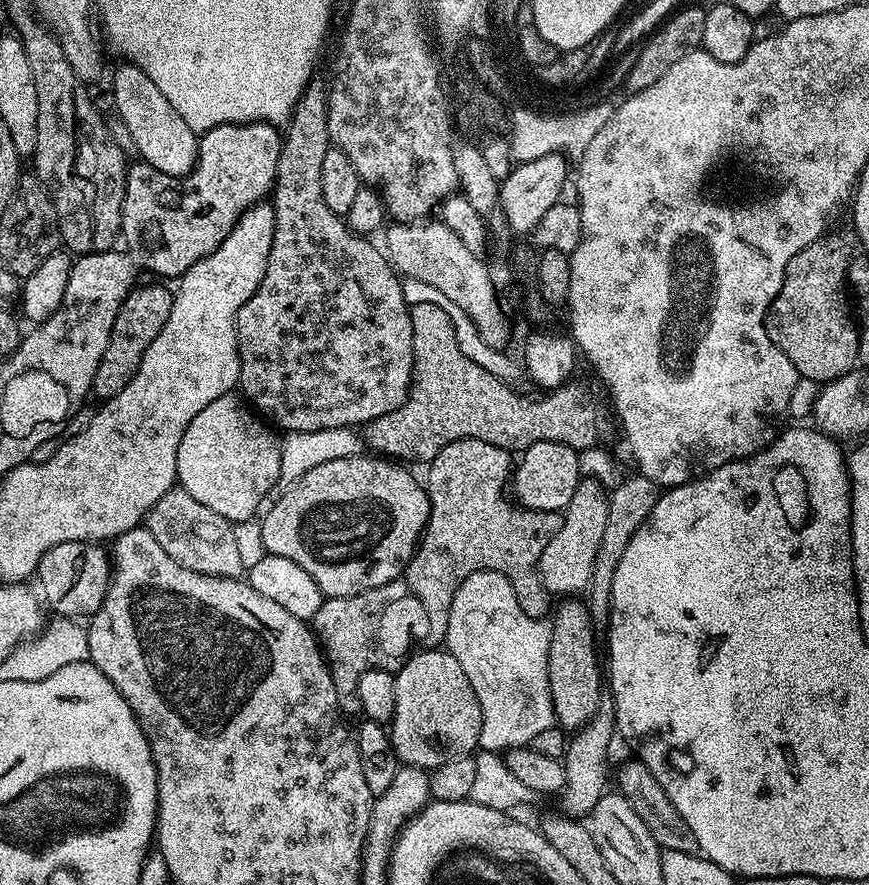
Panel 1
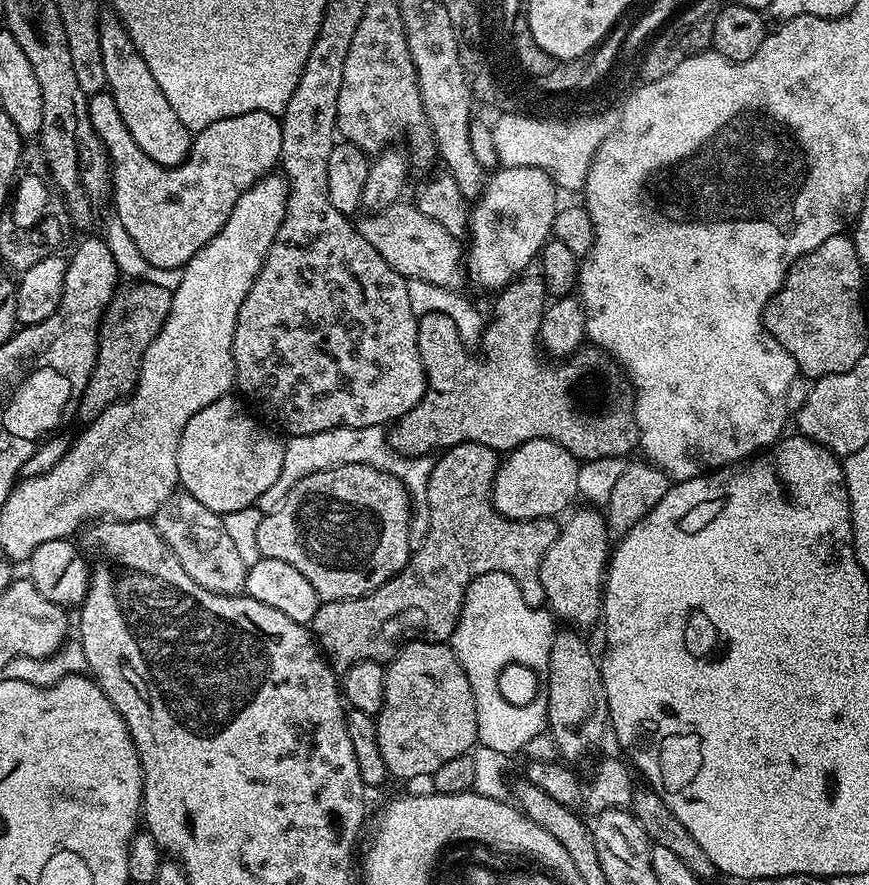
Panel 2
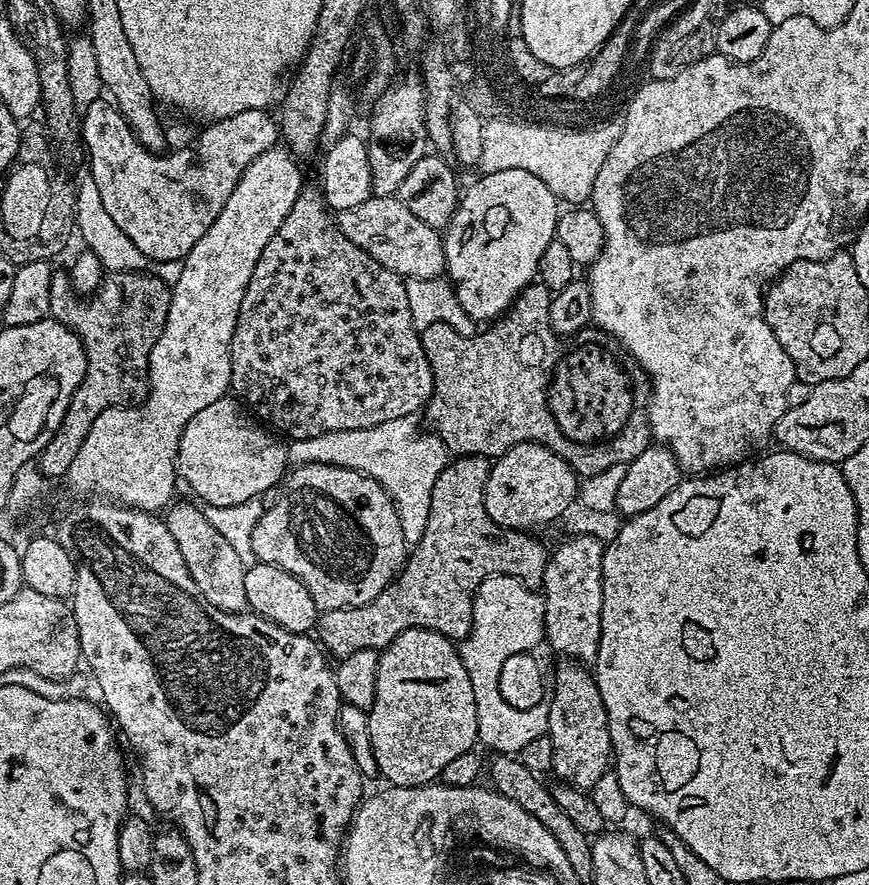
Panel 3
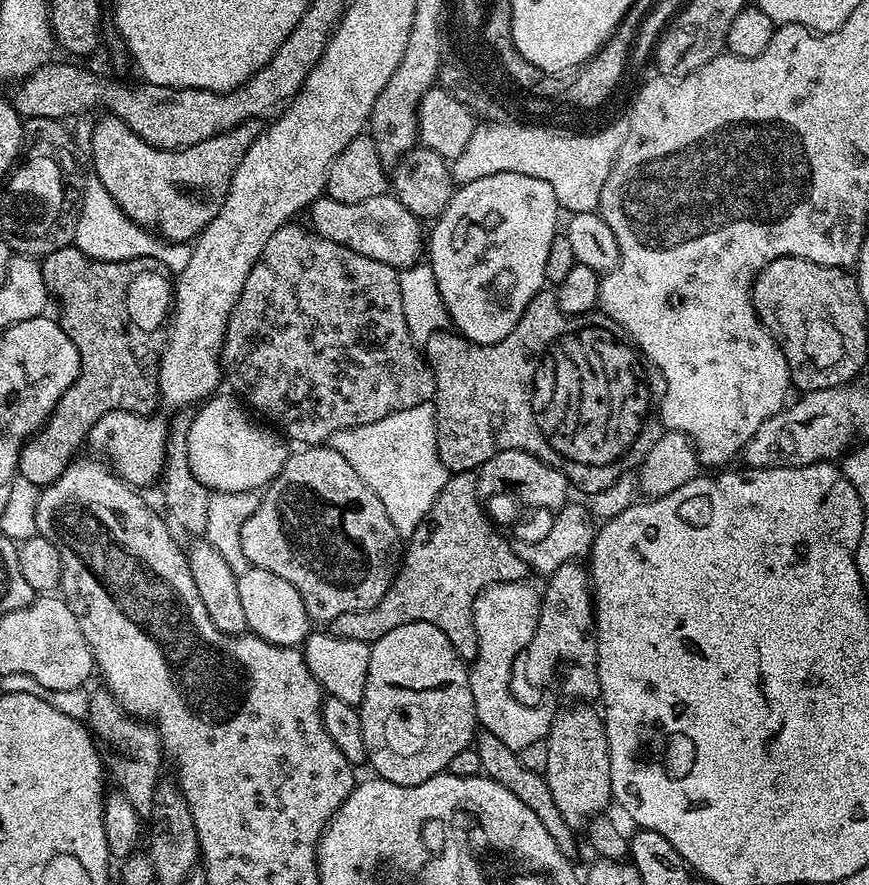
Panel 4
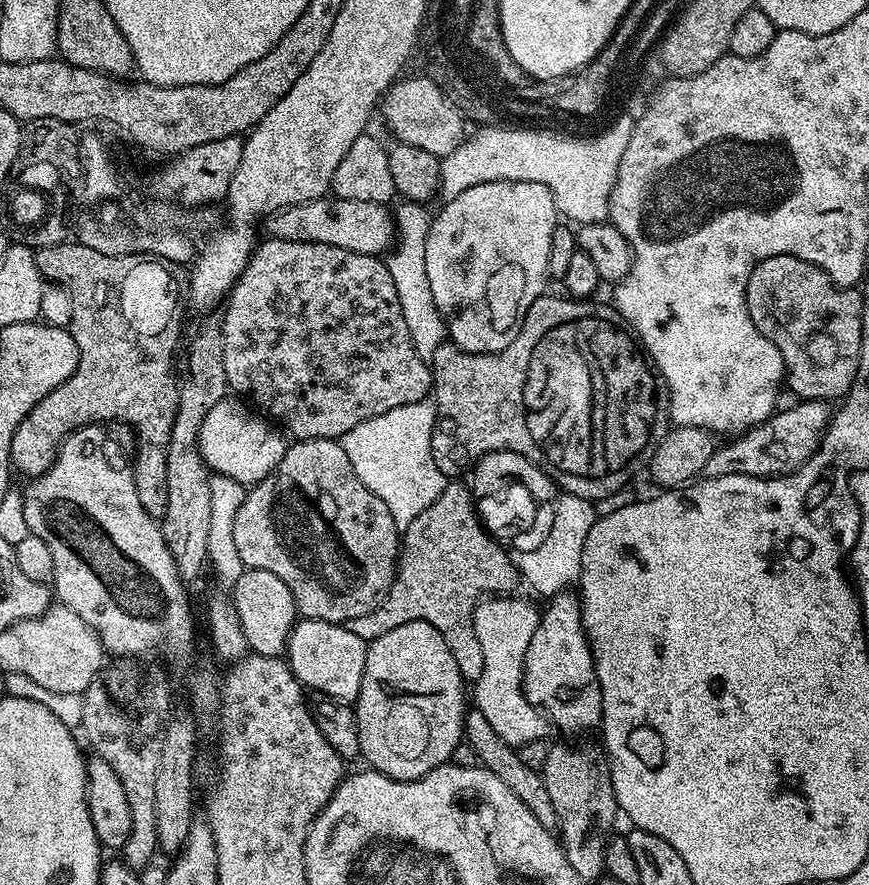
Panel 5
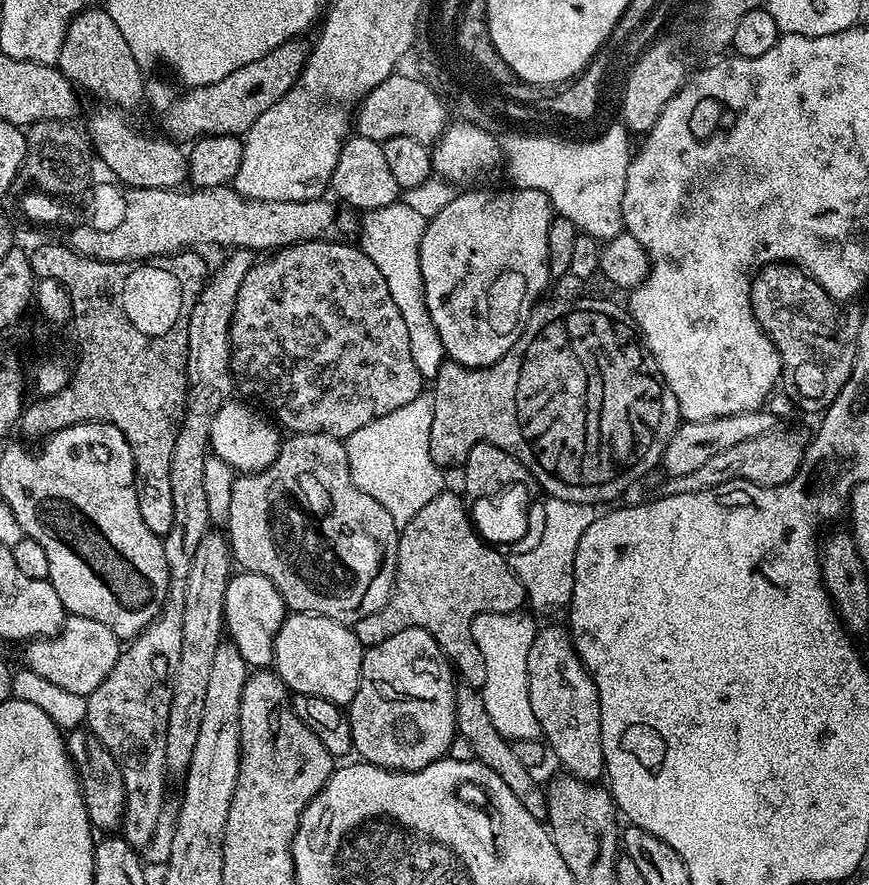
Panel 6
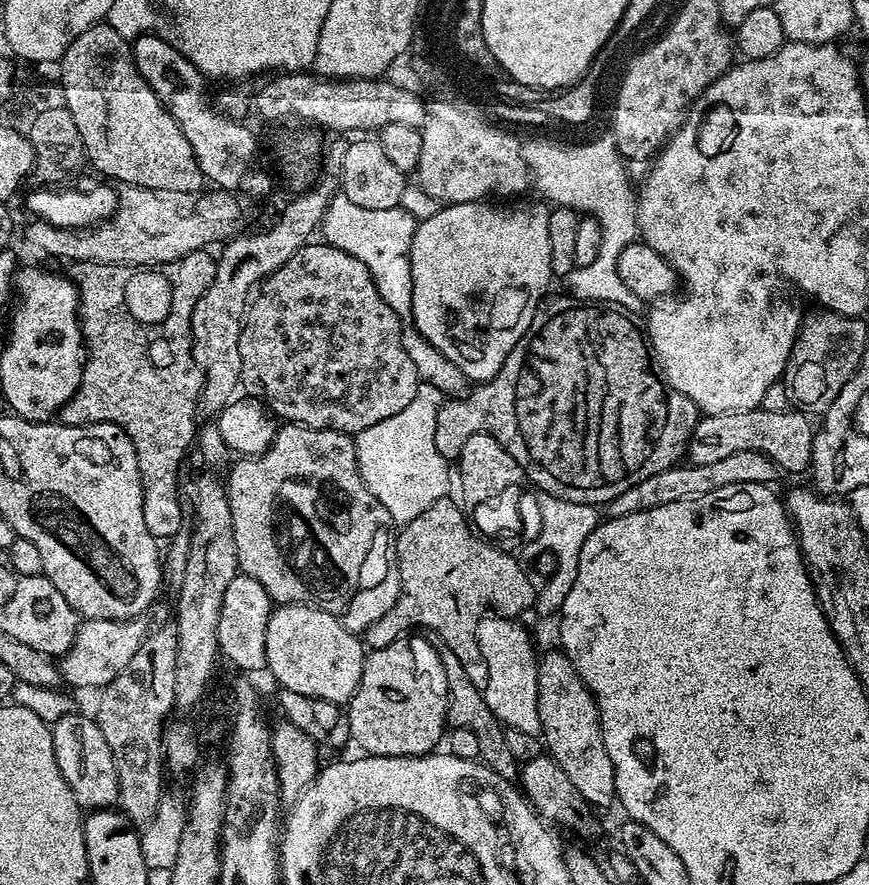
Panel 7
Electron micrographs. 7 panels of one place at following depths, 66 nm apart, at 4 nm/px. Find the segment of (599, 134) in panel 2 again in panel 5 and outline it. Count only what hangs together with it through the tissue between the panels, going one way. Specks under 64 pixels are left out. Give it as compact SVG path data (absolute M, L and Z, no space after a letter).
M622 119L603 139L593 144L564 141L563 137L547 136L547 133L532 132L499 132L483 131L477 127L472 133L465 135L455 150L440 162L440 187L438 196L447 202L458 198L462 190L470 190L470 186L480 186L482 182L498 182L513 180L514 182L542 182L556 203L556 211L576 226L586 224L602 224L608 220L608 203L614 190L614 182L618 174L618 166L622 162L622 154L626 154L626 146L630 142L632 127L627 119Z

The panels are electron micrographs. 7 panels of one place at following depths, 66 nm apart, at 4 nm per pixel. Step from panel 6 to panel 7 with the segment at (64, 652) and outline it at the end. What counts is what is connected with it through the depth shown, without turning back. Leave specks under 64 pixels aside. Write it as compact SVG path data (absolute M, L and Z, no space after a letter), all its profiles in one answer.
M143 619L135 620L84 620L76 632L74 642L70 650L59 657L60 675L63 683L73 684L76 688L96 688L102 690L122 670L126 670L126 665L130 658L138 651L138 646L142 646L145 636L148 635L149 625L144 625Z

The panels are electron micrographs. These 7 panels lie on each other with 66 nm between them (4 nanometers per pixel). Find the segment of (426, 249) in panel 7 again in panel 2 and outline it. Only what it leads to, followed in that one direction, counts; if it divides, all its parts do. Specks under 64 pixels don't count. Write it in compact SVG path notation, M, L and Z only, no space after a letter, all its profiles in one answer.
M501 168L487 177L484 191L475 197L468 217L470 239L466 244L466 272L480 288L499 290L511 284L525 271L528 263L535 261L540 249L548 243L556 223L556 204L558 189L556 183L546 174L546 170L537 168Z

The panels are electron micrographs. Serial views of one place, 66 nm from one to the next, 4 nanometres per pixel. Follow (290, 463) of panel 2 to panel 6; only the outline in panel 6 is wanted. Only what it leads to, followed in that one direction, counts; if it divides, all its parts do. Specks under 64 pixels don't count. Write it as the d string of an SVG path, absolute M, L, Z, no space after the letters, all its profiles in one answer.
M425 390L418 398L414 398L414 402L410 402L410 406L402 406L378 418L370 422L370 426L362 426L362 430L354 430L354 434L344 440L346 458L350 462L350 478L354 478L354 486L358 486L358 490L370 494L370 498L386 506L386 514L394 518L397 526L408 524L410 518L414 518L414 514L418 514L418 510L422 510L426 502L430 502L430 498L434 498L446 488L445 473L434 462L434 458L430 458L430 422L434 422L432 397L433 393Z

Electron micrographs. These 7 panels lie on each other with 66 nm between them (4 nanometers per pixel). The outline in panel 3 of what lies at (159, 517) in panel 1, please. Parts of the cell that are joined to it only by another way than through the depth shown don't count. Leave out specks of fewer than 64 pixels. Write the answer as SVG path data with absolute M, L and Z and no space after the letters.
M199 503L175 504L167 509L163 522L170 530L170 538L178 542L178 550L182 550L182 562L186 562L190 578L194 578L194 586L202 590L202 598L206 598L206 602L210 602L210 606L219 612L245 611L248 608L245 557L240 556L230 542L210 524Z

